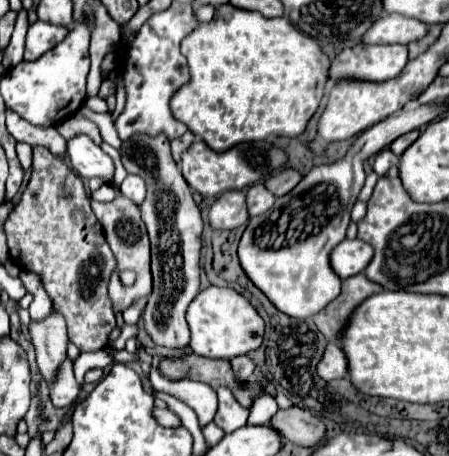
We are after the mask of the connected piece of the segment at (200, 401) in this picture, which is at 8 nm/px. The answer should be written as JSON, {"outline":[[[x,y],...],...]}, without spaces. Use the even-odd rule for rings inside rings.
{"outline":[[[151,368],[149,380],[151,380],[151,386],[157,392],[169,392],[171,396],[175,396],[181,402],[185,402],[187,406],[191,406],[197,412],[201,428],[213,420],[215,410],[217,410],[217,394],[215,394],[215,390],[211,386],[207,386],[203,382],[193,382],[193,380],[173,382],[173,380],[163,378],[153,368]]]}

